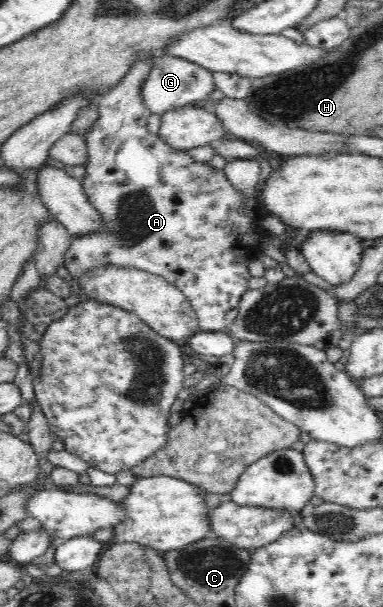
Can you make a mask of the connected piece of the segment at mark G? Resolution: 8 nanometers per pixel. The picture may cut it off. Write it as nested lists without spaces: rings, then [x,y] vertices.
[[[160,53],[152,59],[152,69],[142,85],[142,98],[152,113],[163,115],[169,109],[199,103],[202,99],[208,98],[214,89],[216,83],[212,71],[183,58]]]

